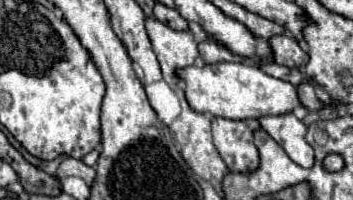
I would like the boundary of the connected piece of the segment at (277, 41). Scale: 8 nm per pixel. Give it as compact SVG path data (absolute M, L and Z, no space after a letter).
M290 34L274 36L270 40L270 46L272 46L272 52L274 52L274 62L278 62L282 66L302 68L308 62L306 52L298 46L298 42L294 38L290 38Z

